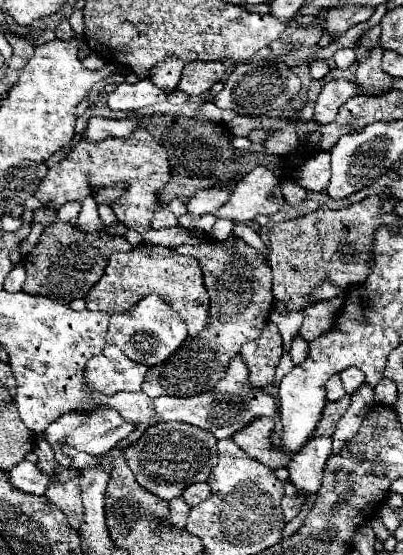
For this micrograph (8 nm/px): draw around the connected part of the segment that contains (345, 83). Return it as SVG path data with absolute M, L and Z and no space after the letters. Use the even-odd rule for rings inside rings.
M349 79L327 81L317 99L317 105L315 105L315 121L331 123L335 119L339 107L355 95L371 95L371 93L365 93L365 89L361 89L361 85L357 81L349 81Z

